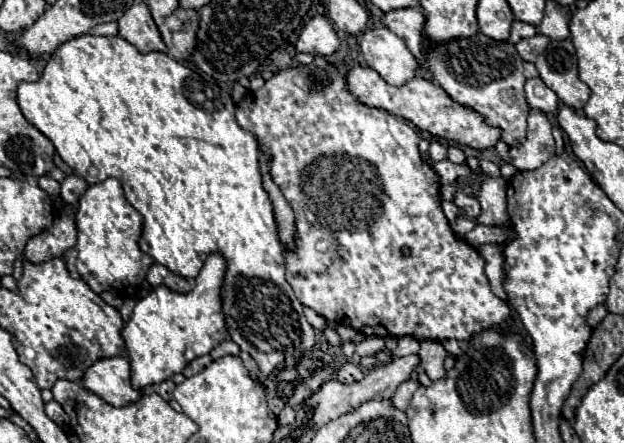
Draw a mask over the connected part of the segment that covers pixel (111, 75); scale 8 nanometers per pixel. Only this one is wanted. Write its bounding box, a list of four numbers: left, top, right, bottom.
[17,35,315,375]

